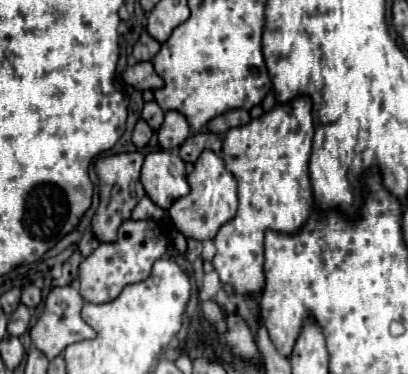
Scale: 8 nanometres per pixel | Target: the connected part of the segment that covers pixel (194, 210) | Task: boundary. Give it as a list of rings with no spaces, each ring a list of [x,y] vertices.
[[[205,150],[199,156],[193,172],[187,178],[189,178],[191,192],[187,196],[175,200],[175,204],[169,208],[169,216],[175,224],[175,228],[187,238],[195,238],[195,240],[215,238],[219,226],[225,224],[227,220],[231,220],[237,212],[237,182],[233,178],[233,174],[225,168],[223,158],[219,158],[211,150]]]

